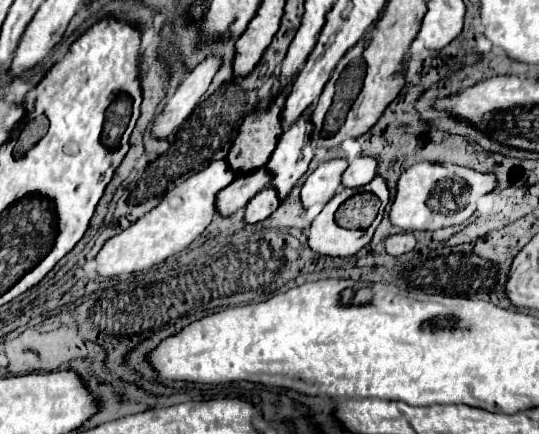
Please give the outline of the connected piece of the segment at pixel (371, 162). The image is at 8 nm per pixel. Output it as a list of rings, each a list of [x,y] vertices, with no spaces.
[[[360,156],[350,162],[350,166],[342,174],[342,184],[360,188],[378,176],[378,158],[376,156]]]

